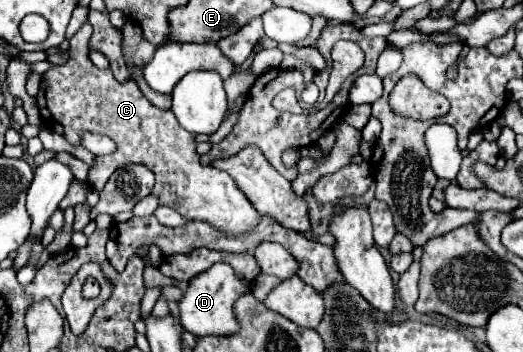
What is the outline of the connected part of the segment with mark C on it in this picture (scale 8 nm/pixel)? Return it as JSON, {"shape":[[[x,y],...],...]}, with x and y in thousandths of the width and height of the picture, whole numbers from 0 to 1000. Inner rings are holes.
{"shape":[[[136,139],[124,185],[105,185],[78,213],[71,287],[78,298],[82,355],[120,384],[136,412],[155,412],[155,389],[166,372],[205,384],[224,406],[220,435],[182,446],[170,474],[166,526],[174,537],[193,543],[212,491],[235,463],[273,463],[300,503],[289,554],[304,565],[304,582],[327,588],[369,628],[400,628],[434,668],[461,668],[495,628],[495,605],[449,514],[434,491],[384,463],[373,384],[338,349],[327,310],[296,304],[254,224],[228,236],[212,202],[193,202],[178,179],[166,179],[163,139]]]}

